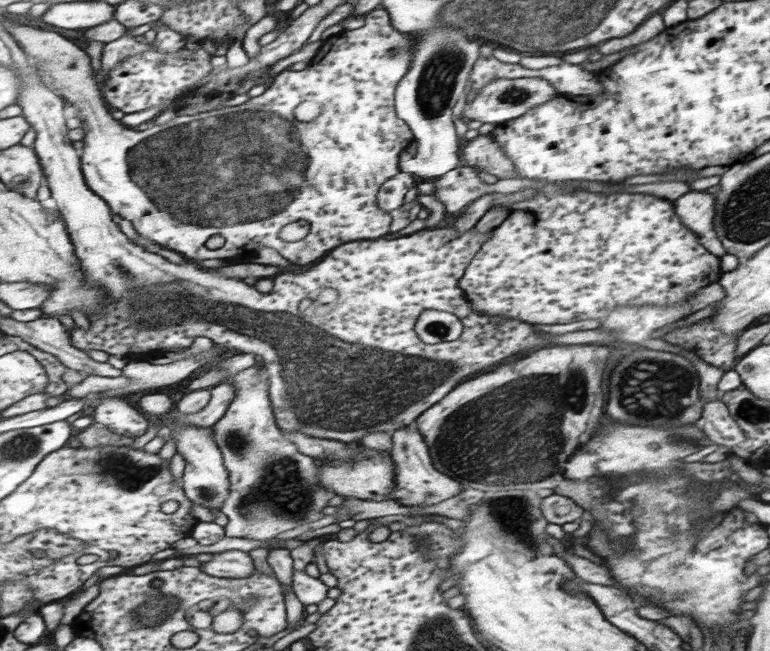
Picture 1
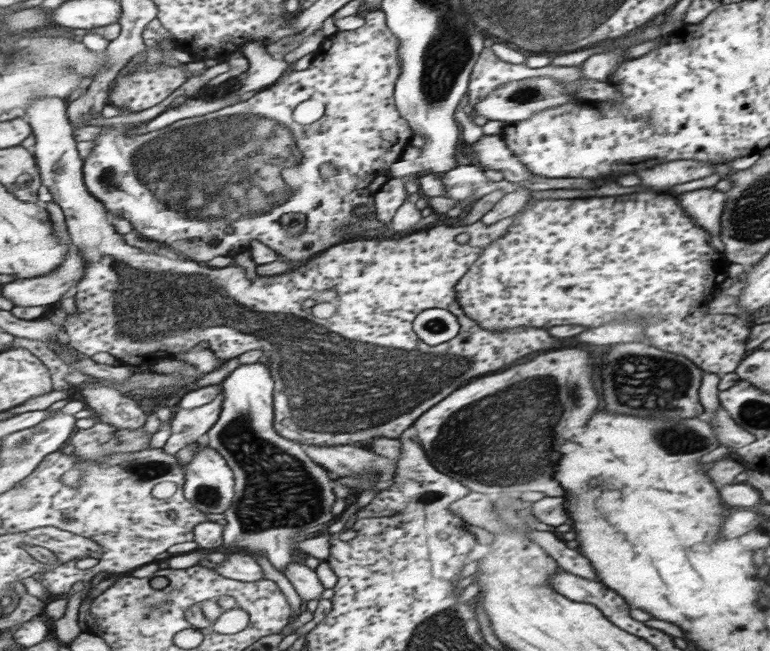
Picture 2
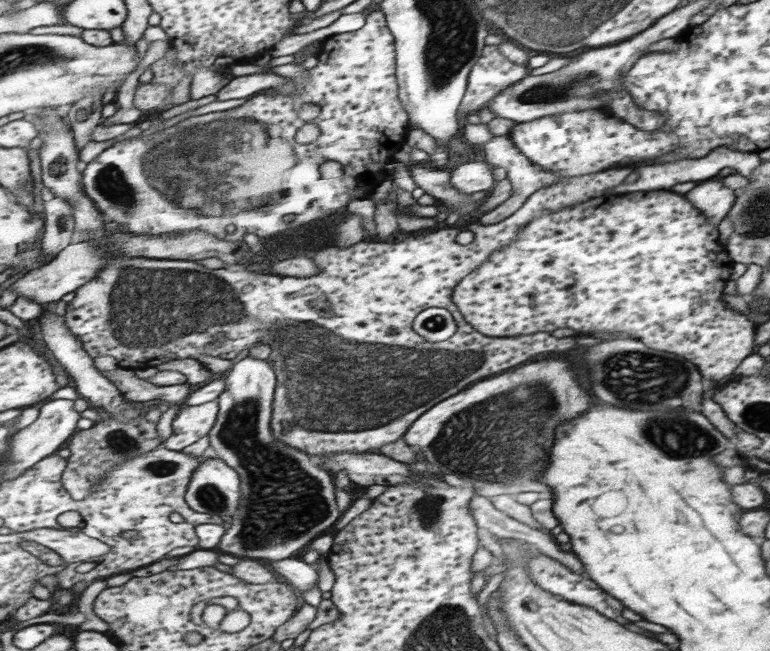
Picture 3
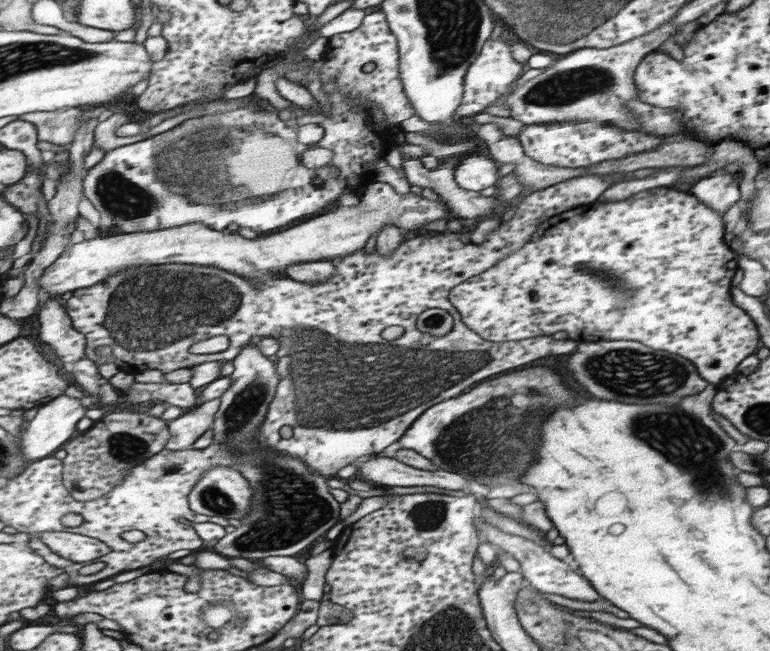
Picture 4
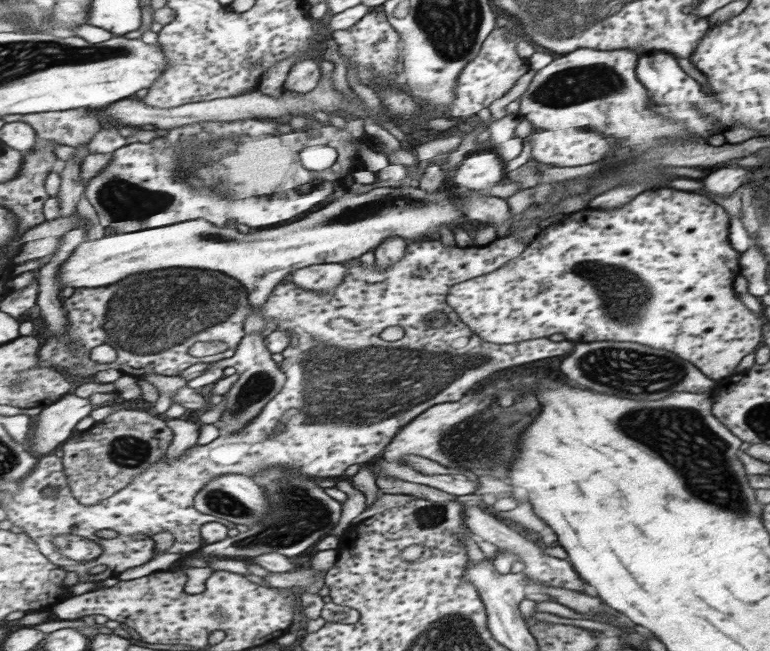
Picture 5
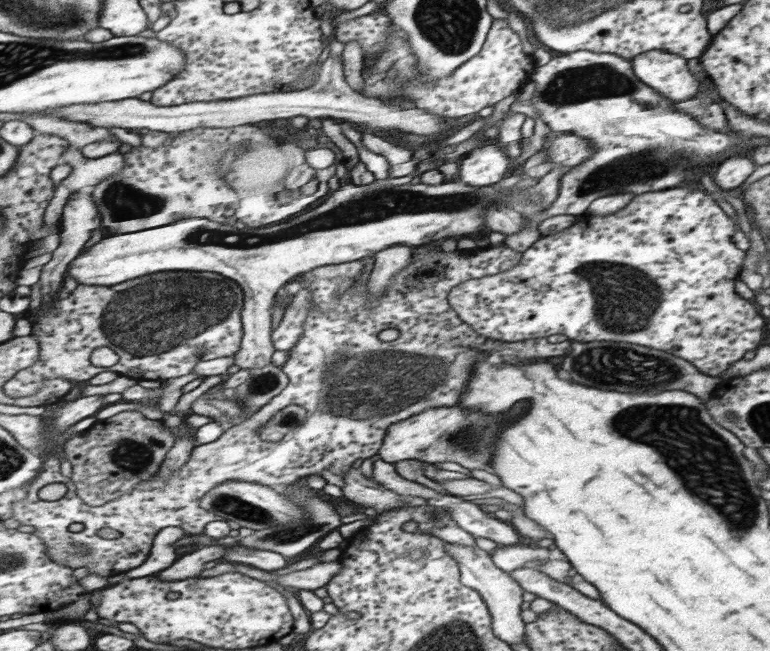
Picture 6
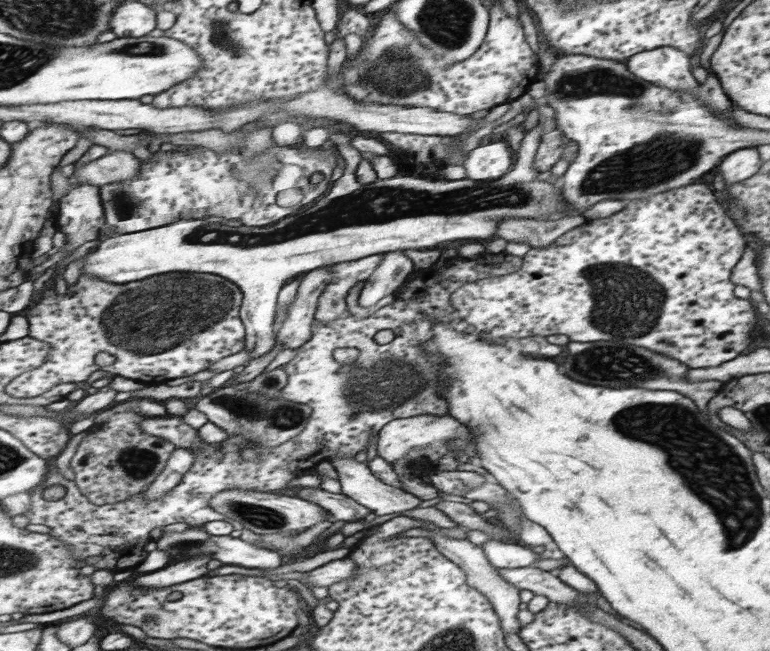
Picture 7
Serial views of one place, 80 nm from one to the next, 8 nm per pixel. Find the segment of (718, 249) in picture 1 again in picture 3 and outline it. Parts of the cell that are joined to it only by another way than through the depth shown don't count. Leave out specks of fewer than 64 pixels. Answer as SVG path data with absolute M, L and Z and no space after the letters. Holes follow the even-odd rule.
M707 180L707 182L697 184L684 196L699 212L706 216L709 224L717 225L728 213L736 194L735 190L723 186L719 180Z

